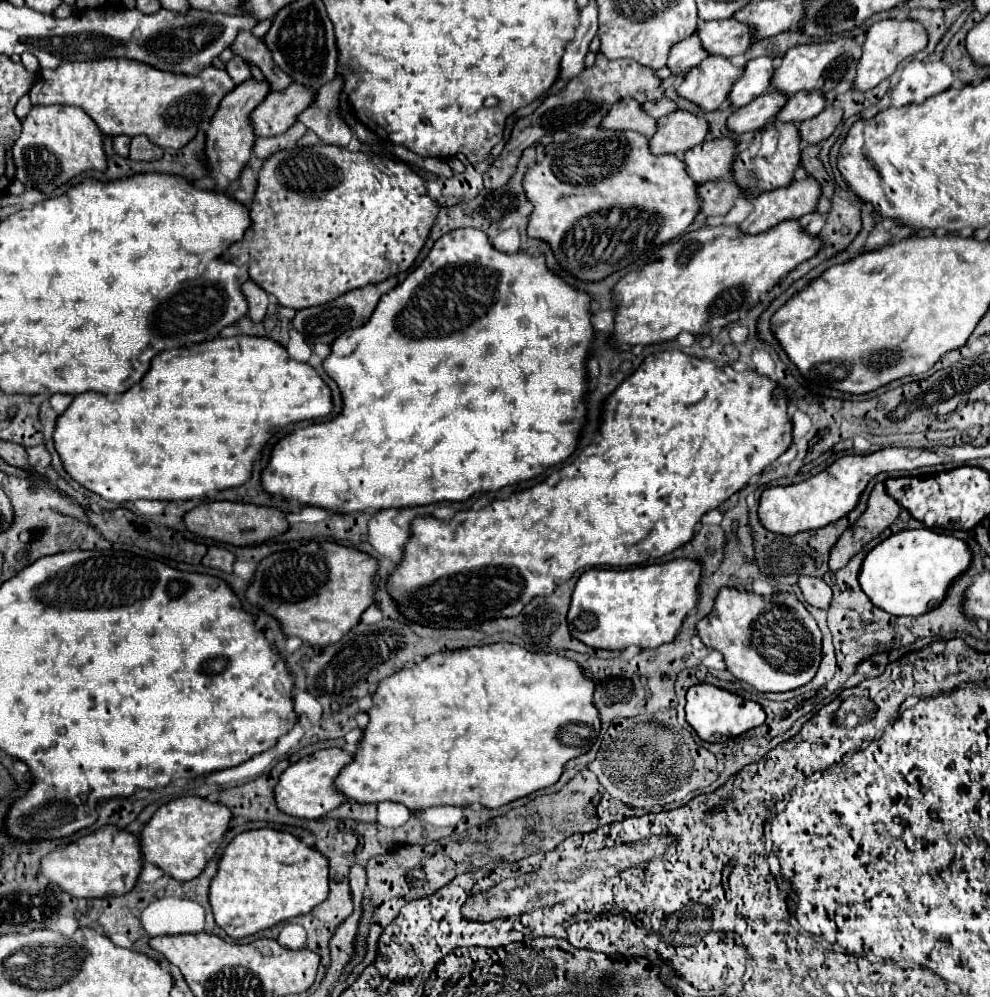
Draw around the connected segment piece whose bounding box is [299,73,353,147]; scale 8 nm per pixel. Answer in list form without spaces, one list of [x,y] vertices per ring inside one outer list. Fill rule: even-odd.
[[[337,73],[333,81],[323,85],[317,95],[317,105],[311,105],[301,113],[299,121],[307,125],[307,129],[315,131],[317,137],[323,143],[329,145],[341,145],[347,147],[347,143],[353,137],[353,131],[349,125],[345,125],[345,119],[341,117],[339,109],[339,95],[343,93],[343,77]]]

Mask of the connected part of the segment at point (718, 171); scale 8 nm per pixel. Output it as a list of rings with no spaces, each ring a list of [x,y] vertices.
[[[709,137],[701,145],[689,149],[683,161],[689,169],[689,175],[695,181],[705,183],[711,179],[731,177],[735,155],[737,155],[737,141],[729,137],[721,137],[721,139]]]

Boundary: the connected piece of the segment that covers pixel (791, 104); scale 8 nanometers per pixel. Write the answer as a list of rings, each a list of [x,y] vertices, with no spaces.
[[[819,91],[795,93],[793,97],[789,97],[781,113],[777,113],[777,119],[785,123],[801,123],[817,117],[825,109],[825,105],[827,105],[825,93],[819,93]]]

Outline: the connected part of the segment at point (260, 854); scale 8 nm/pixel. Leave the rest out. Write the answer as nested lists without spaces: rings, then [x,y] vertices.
[[[255,829],[237,835],[225,849],[209,891],[217,925],[235,939],[311,913],[327,897],[329,859],[299,837],[275,829]]]

